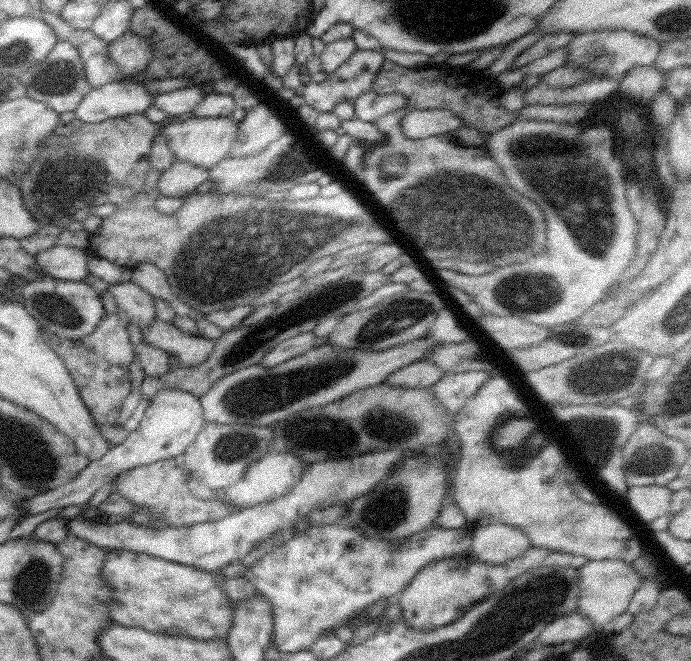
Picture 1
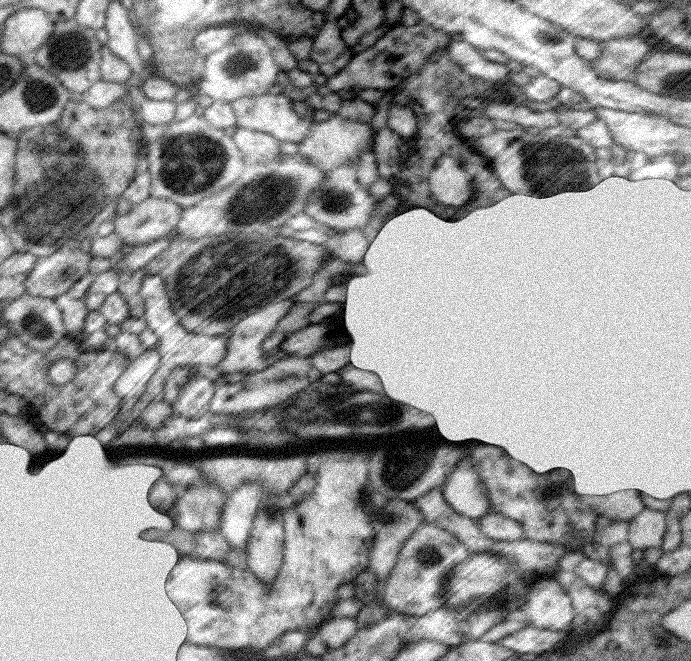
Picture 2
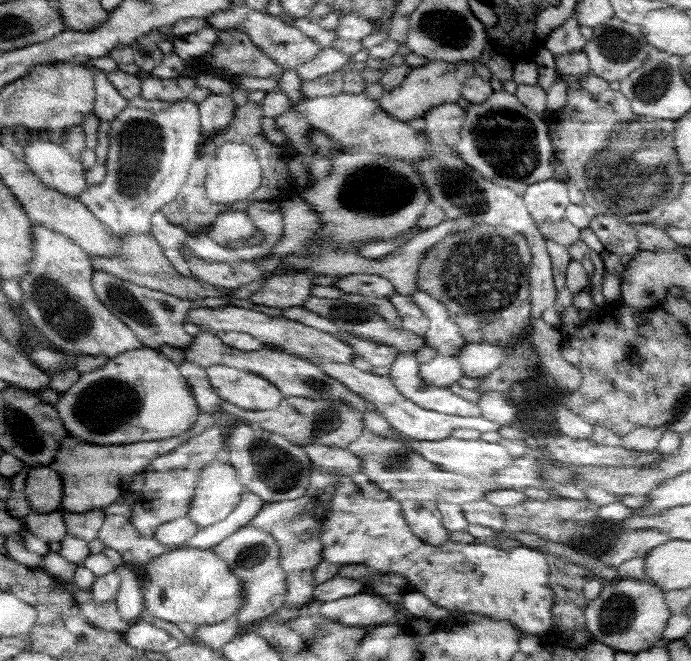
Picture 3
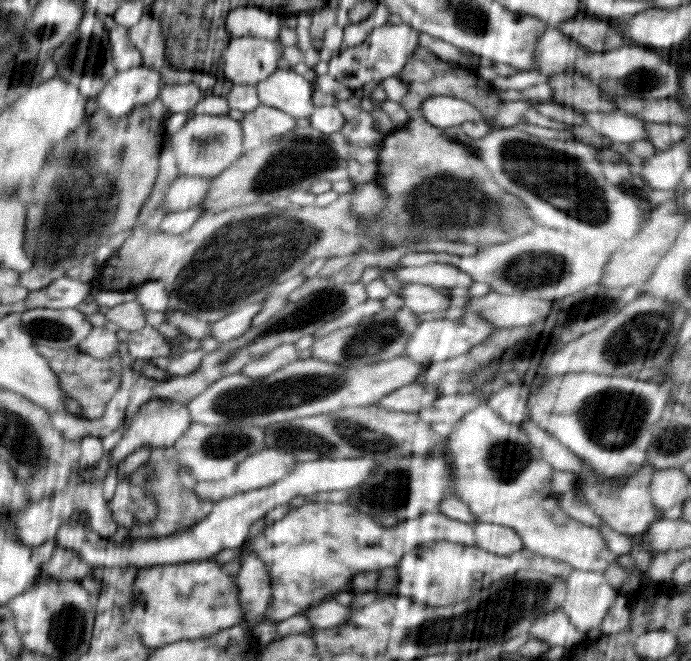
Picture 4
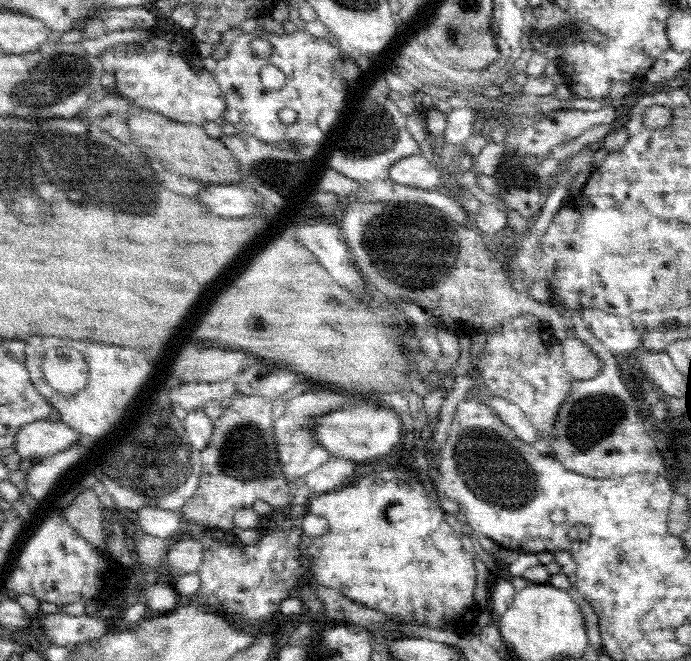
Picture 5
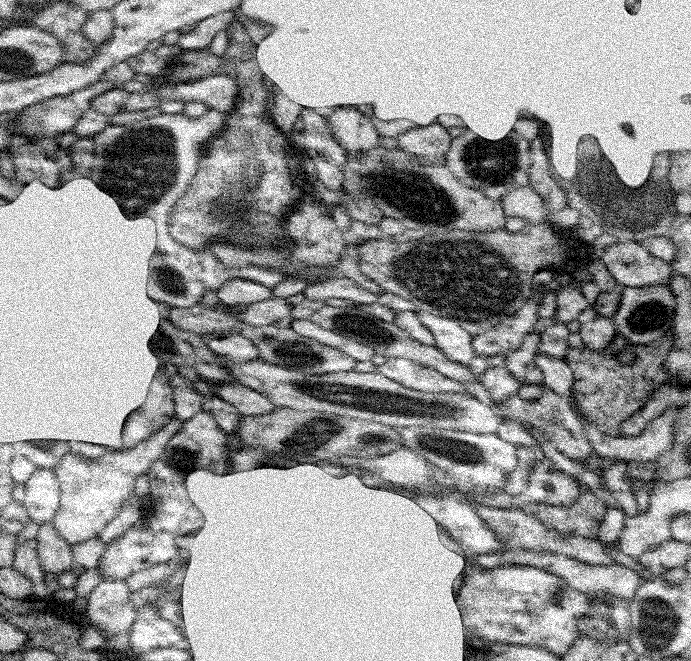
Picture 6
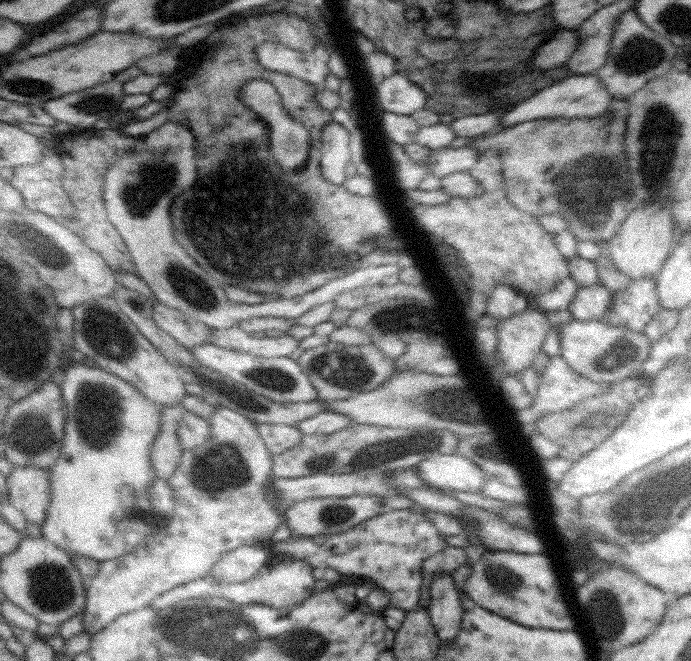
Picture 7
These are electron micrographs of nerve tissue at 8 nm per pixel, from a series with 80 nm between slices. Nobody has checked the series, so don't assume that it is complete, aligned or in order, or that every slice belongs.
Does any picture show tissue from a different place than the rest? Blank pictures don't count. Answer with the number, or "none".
5

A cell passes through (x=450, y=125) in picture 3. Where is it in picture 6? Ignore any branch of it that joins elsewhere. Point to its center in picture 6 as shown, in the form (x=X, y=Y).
(x=431, y=144)

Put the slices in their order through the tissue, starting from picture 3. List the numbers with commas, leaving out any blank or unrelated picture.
3, 2, 6, 4, 1, 7

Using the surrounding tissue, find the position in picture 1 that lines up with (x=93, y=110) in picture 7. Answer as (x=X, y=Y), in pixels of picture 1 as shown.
(x=605, y=66)

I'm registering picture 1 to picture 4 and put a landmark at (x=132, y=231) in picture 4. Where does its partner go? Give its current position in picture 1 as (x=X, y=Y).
(x=124, y=204)

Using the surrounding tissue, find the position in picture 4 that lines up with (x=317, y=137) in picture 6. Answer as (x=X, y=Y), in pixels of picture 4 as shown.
(x=360, y=130)

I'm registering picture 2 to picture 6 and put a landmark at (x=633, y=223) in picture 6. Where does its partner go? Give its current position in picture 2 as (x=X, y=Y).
(x=54, y=239)

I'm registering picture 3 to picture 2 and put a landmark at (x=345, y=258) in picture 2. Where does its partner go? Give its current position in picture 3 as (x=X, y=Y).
(x=378, y=256)

